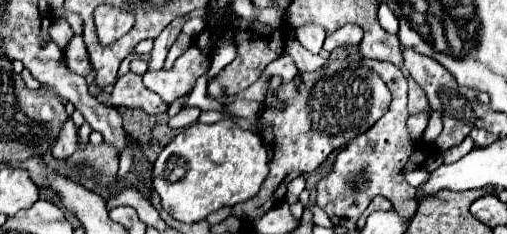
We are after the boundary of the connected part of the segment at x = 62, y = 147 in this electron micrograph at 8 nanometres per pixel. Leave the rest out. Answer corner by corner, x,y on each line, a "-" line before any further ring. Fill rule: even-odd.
68,119
52,147
52,157
54,159
66,159
70,157
74,151
78,149
78,139
76,139
76,127
72,123
72,119

